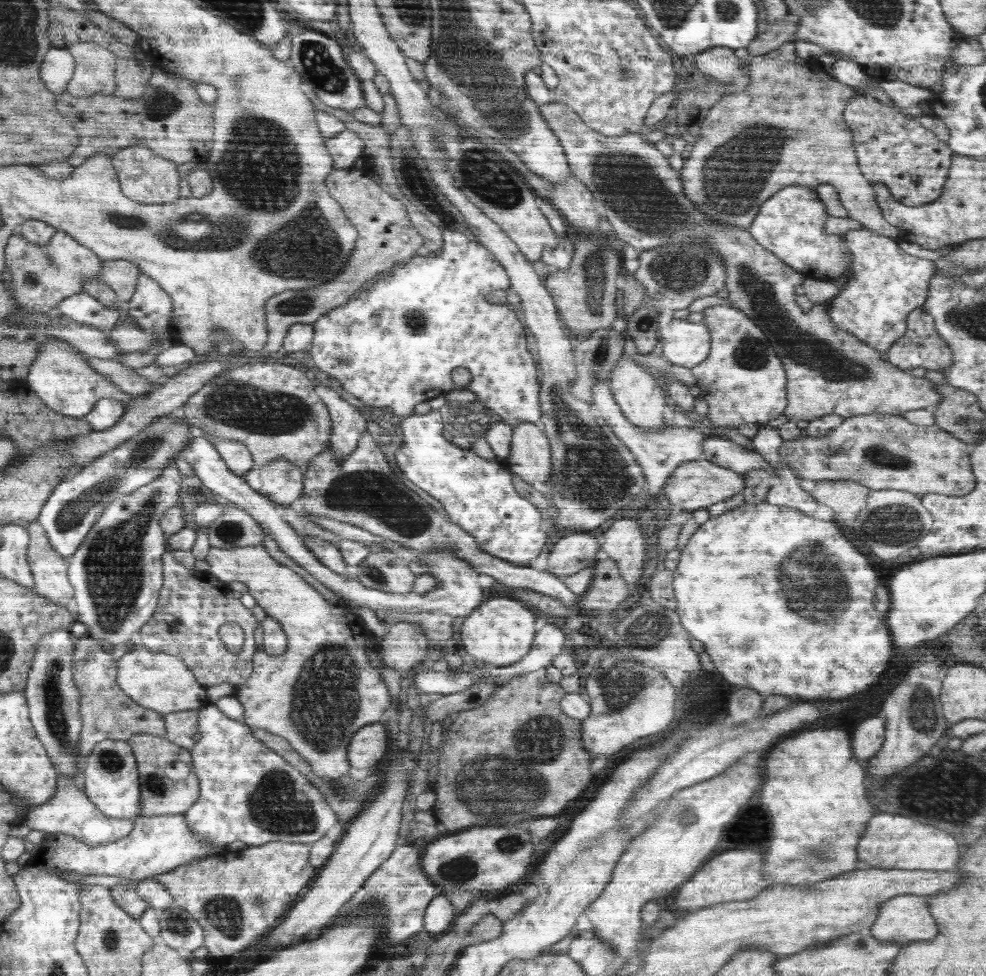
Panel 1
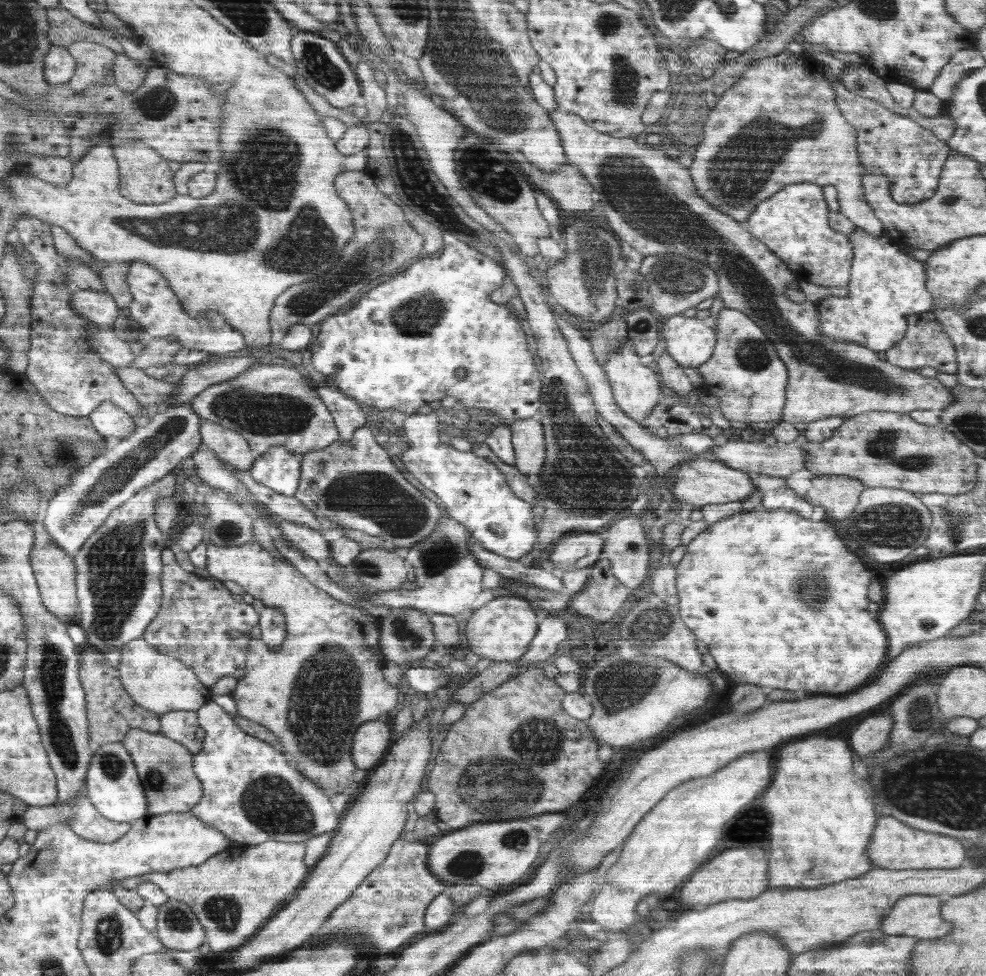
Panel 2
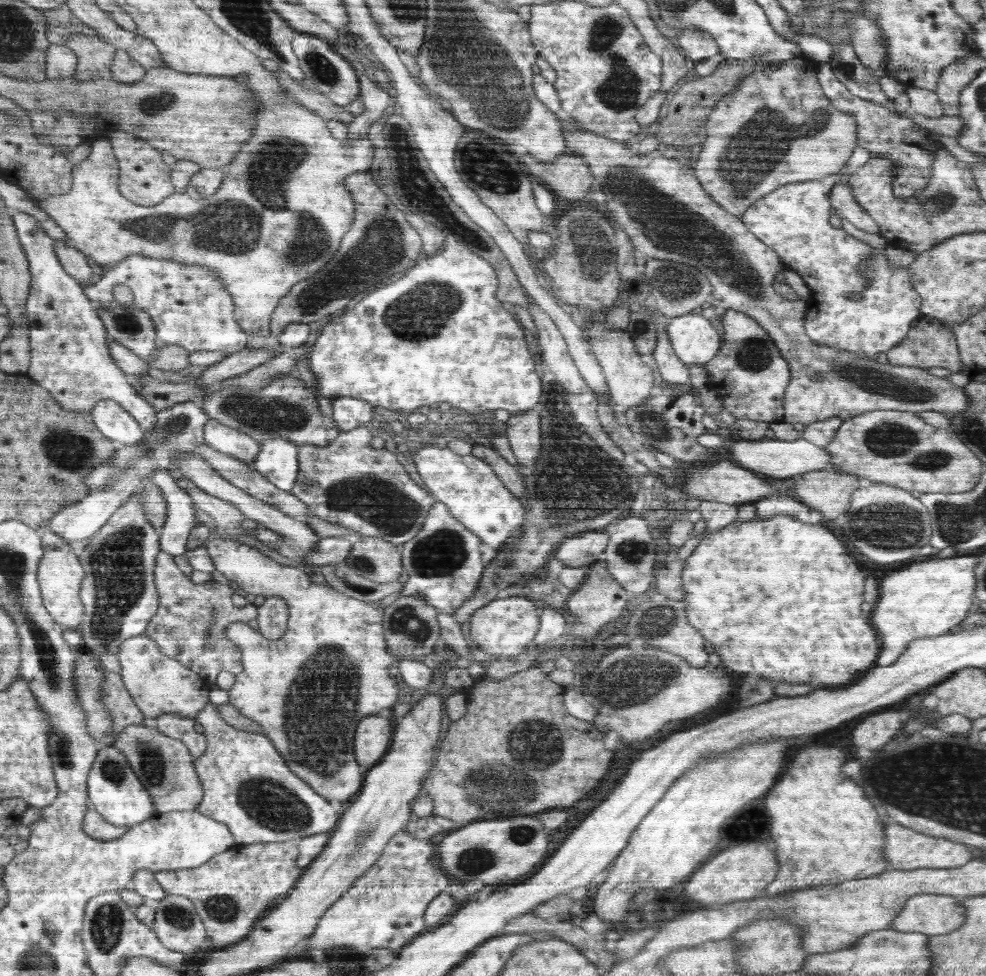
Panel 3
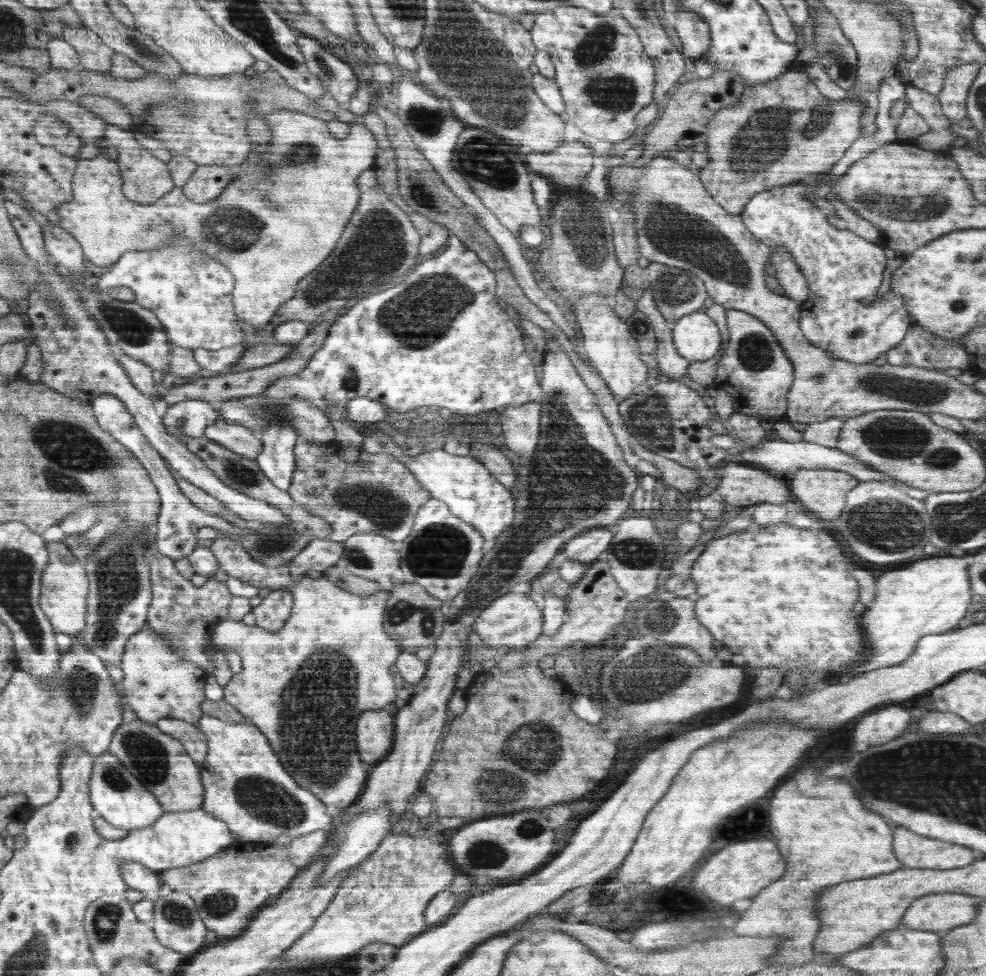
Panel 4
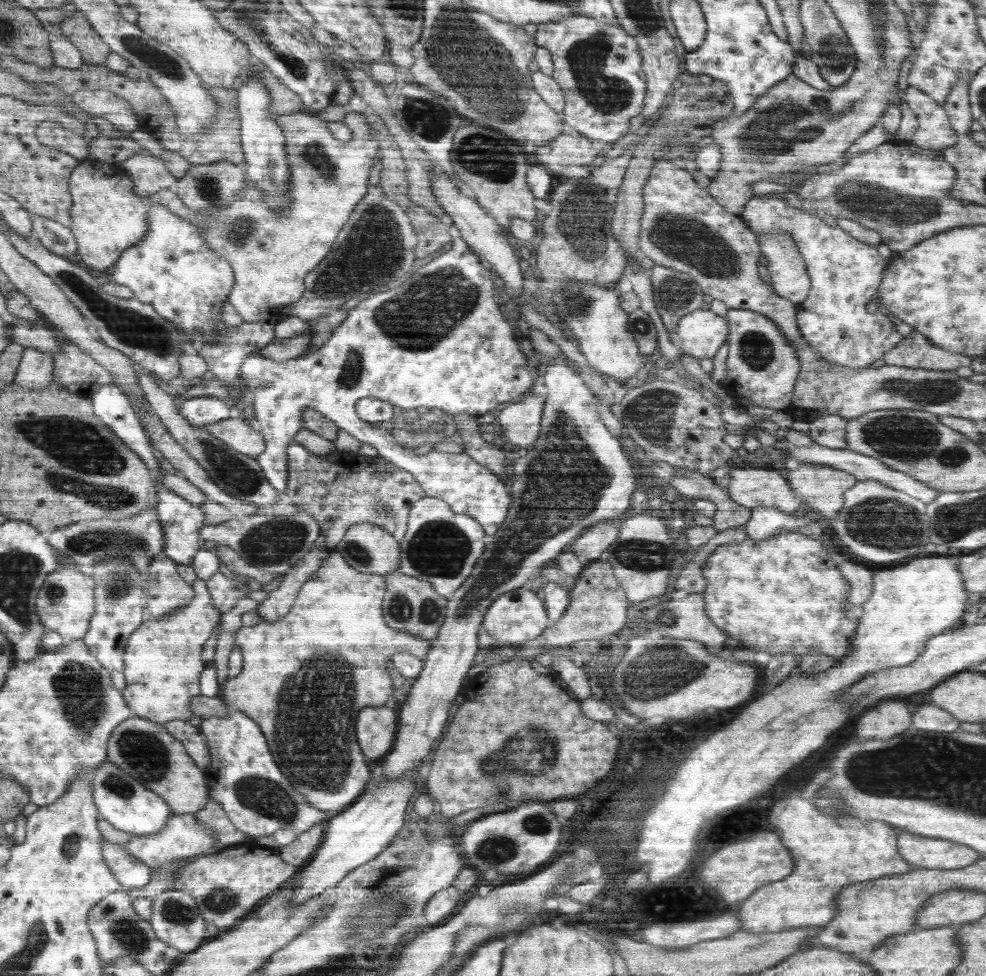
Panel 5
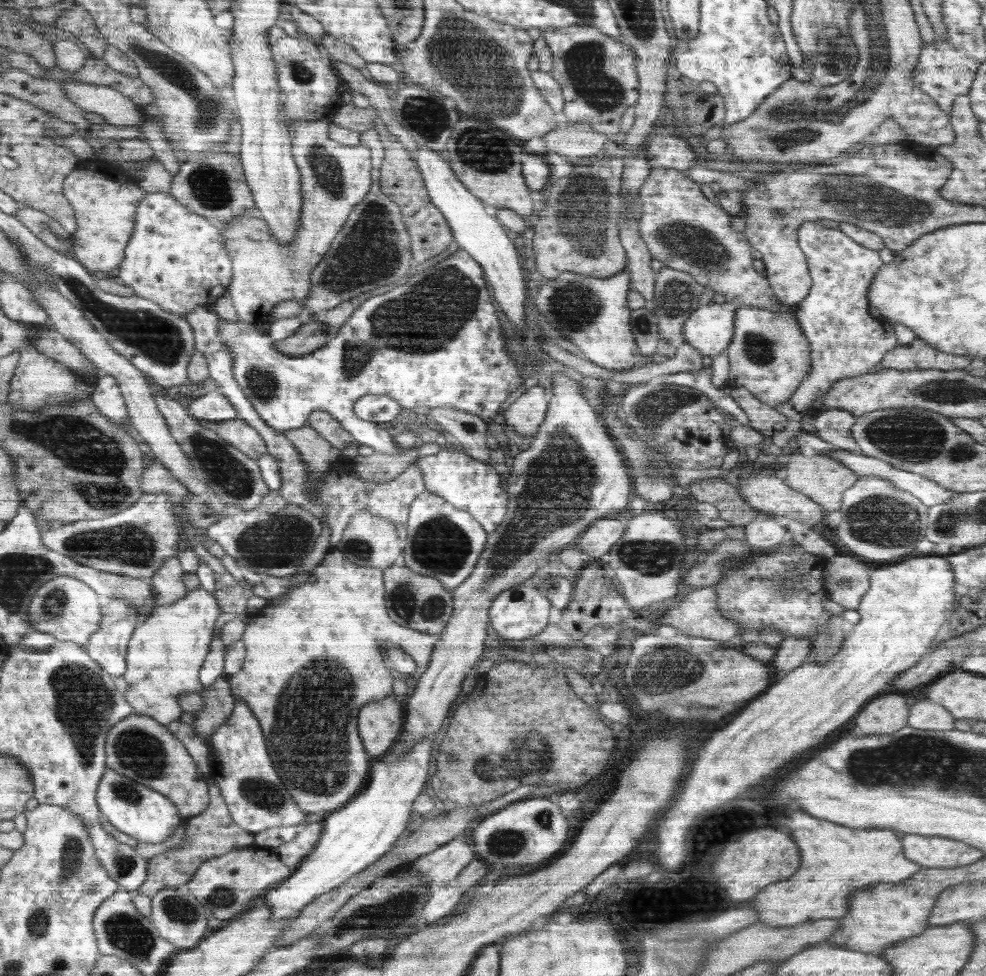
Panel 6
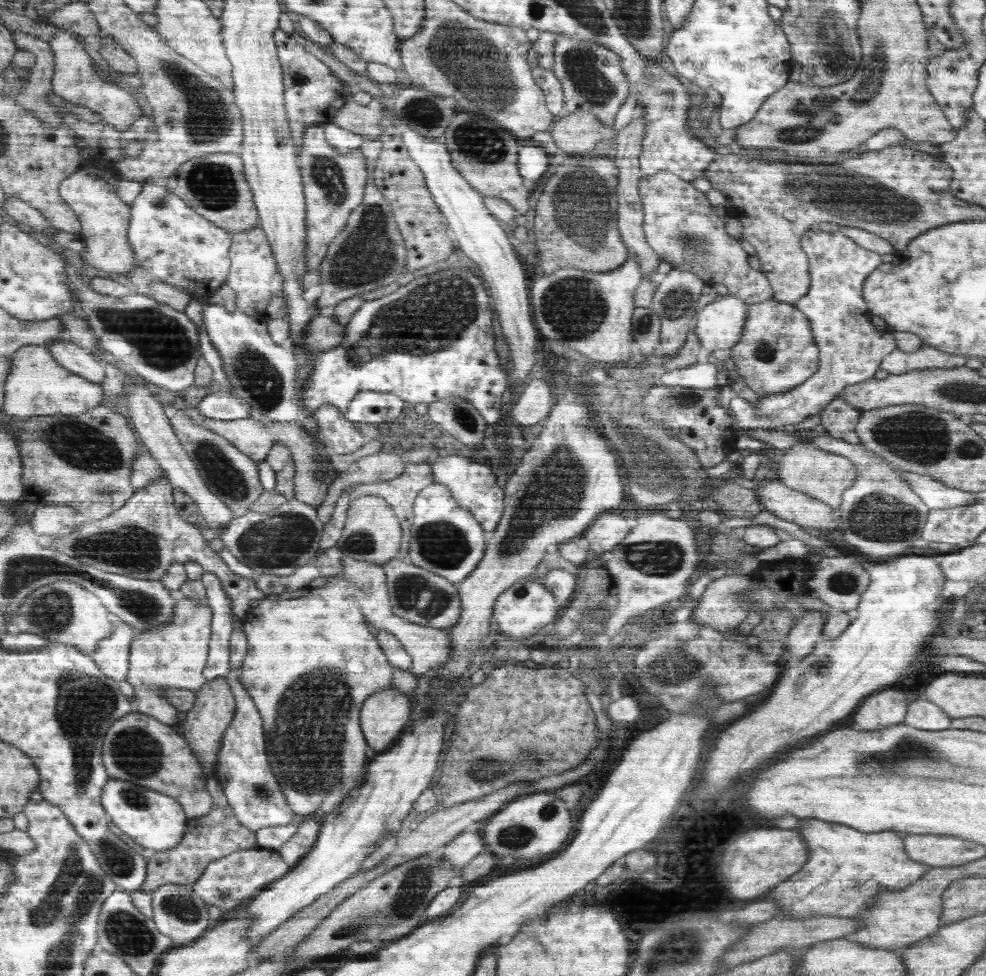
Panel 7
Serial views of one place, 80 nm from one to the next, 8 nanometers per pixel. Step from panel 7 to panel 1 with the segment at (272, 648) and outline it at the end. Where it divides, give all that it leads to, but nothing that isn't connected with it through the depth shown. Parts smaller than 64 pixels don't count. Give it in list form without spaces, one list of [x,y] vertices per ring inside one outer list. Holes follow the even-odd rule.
[[[262,545],[232,549],[211,546],[205,559],[210,564],[207,572],[218,576],[218,580],[246,584],[257,605],[268,617],[274,617],[288,636],[288,650],[282,656],[270,656],[262,649],[253,656],[253,674],[234,693],[244,707],[242,721],[252,730],[261,728],[287,740],[292,750],[308,762],[318,779],[335,781],[342,778],[350,770],[346,750],[349,750],[353,736],[362,727],[379,722],[382,712],[390,706],[388,688],[380,680],[378,672],[368,664],[364,650],[365,631],[359,619],[352,610],[346,610],[346,606],[336,608],[326,604],[310,584],[270,557]]]

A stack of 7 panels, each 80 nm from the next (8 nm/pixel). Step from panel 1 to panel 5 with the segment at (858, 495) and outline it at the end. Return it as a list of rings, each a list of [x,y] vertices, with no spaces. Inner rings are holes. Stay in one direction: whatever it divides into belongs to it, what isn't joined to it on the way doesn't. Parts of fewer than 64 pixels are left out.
[[[800,463],[789,466],[783,475],[788,486],[802,497],[806,504],[810,505],[811,511],[821,513],[828,519],[840,513],[844,505],[844,492],[853,488],[858,482],[848,472],[826,465],[814,465],[814,463]]]

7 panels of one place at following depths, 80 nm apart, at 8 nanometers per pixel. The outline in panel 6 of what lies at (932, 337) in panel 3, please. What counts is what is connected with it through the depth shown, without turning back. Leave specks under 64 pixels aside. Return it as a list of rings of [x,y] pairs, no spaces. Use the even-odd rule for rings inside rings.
[[[920,337],[907,345],[898,345],[886,352],[881,362],[883,368],[896,370],[960,370],[969,367],[969,356],[942,352]]]

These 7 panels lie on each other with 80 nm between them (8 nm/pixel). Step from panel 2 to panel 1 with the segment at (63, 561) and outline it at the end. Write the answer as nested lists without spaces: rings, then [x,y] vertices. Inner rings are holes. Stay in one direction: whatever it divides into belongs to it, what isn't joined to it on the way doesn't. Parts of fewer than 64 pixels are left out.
[[[38,520],[28,524],[27,529],[31,538],[27,556],[36,581],[36,593],[60,608],[68,608],[74,591],[67,577],[67,559],[52,549]]]

